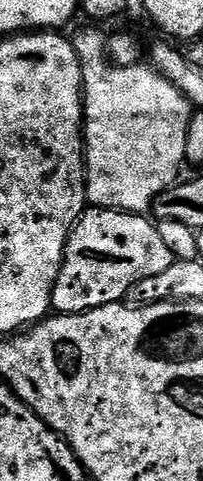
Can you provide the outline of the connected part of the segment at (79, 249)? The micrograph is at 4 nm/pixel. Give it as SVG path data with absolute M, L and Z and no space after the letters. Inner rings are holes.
M97 207L87 208L82 218L74 224L74 230L70 232L70 238L66 244L66 255L62 258L62 270L58 272L56 279L56 287L52 291L52 309L55 314L65 315L68 313L87 313L89 309L96 307L104 307L105 305L117 305L129 294L131 287L140 279L144 279L148 275L160 275L160 271L164 271L174 262L172 251L168 251L168 246L164 244L164 239L160 239L160 231L157 224L153 220L145 221L145 216L136 213L127 213L121 209L99 209Z

